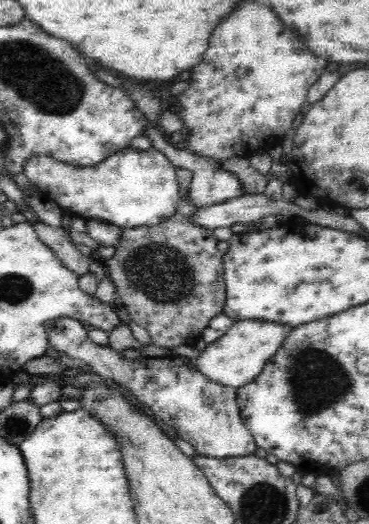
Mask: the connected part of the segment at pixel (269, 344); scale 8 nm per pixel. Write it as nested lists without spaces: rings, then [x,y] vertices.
[[[237,321],[217,341],[206,345],[195,359],[196,367],[212,382],[237,390],[253,381],[263,371],[264,365],[267,365],[272,354],[279,349],[287,333],[287,327],[269,324],[267,321]]]

